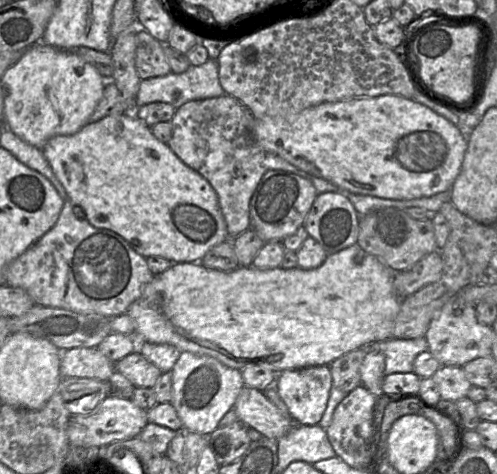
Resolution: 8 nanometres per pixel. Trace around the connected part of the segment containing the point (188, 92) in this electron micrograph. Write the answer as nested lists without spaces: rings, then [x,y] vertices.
[[[209,58],[200,66],[191,65],[183,73],[175,74],[170,72],[165,76],[142,79],[135,97],[133,110],[152,102],[168,103],[176,109],[188,101],[219,97],[221,95],[226,94],[218,79],[218,62],[216,59]]]

